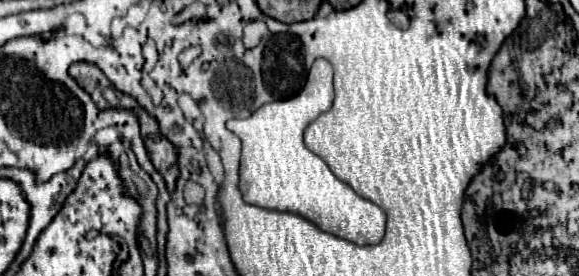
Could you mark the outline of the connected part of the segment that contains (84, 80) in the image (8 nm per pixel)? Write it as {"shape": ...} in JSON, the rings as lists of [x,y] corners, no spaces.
{"shape":[[[79,61],[79,63],[73,63],[71,69],[69,69],[71,77],[93,97],[95,105],[99,109],[109,109],[111,105],[105,101],[103,97],[103,91],[111,85],[111,81],[105,77],[105,73],[93,65],[93,63],[85,63],[85,61]]]}

